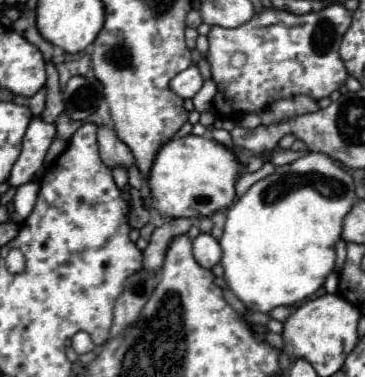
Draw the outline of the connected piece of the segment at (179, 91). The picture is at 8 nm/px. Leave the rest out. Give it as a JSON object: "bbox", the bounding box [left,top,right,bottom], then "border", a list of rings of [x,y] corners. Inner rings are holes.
{"bbox":[170,65,202,99],"border":[[[190,65],[188,69],[180,71],[170,81],[170,89],[182,99],[192,99],[200,91],[200,87],[202,87],[202,75],[200,75],[196,65]]]}

